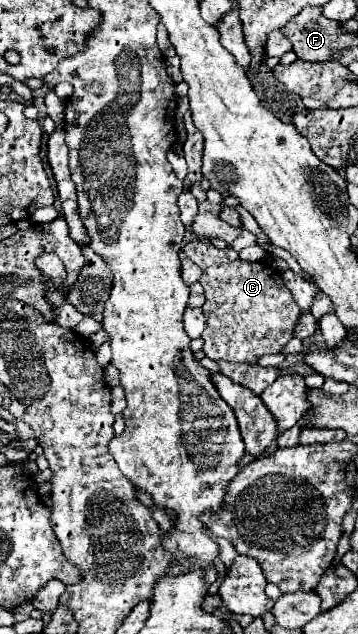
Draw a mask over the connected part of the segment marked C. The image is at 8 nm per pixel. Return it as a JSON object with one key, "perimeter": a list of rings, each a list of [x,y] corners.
{"perimeter":[[[191,241],[183,247],[183,253],[203,271],[199,281],[207,297],[203,305],[207,327],[201,339],[205,341],[203,351],[211,361],[257,363],[259,355],[279,353],[287,345],[303,309],[293,301],[273,267],[265,261],[229,261],[221,249],[207,241]]]}

